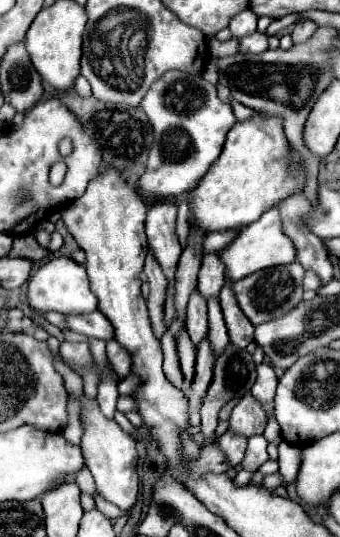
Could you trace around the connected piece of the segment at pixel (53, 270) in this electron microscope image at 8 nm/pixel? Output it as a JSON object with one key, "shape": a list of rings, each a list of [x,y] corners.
{"shape":[[[55,258],[43,264],[35,276],[29,282],[29,292],[27,292],[27,304],[39,314],[47,312],[61,312],[65,316],[71,314],[89,314],[97,310],[97,296],[89,288],[89,278],[85,272],[85,266],[77,264],[71,258]]]}

